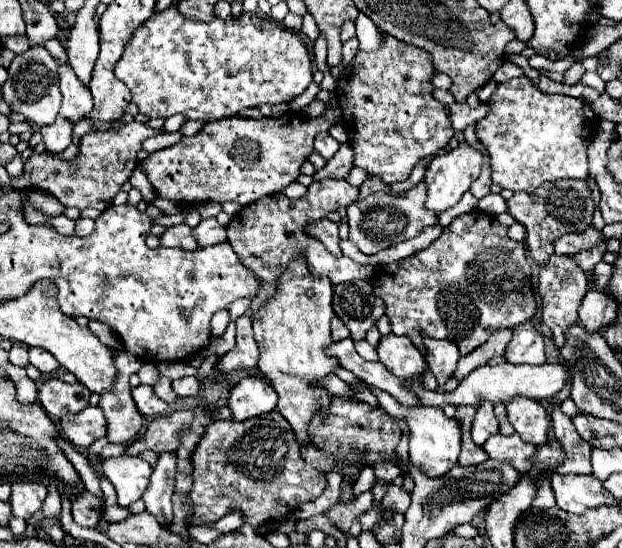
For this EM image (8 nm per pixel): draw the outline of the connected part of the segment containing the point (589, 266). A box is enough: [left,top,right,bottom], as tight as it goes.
[574,242,606,272]

